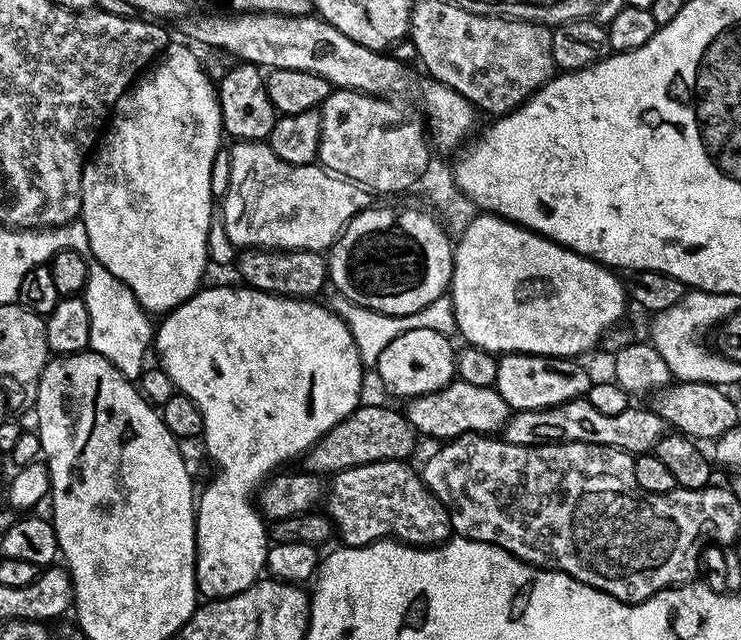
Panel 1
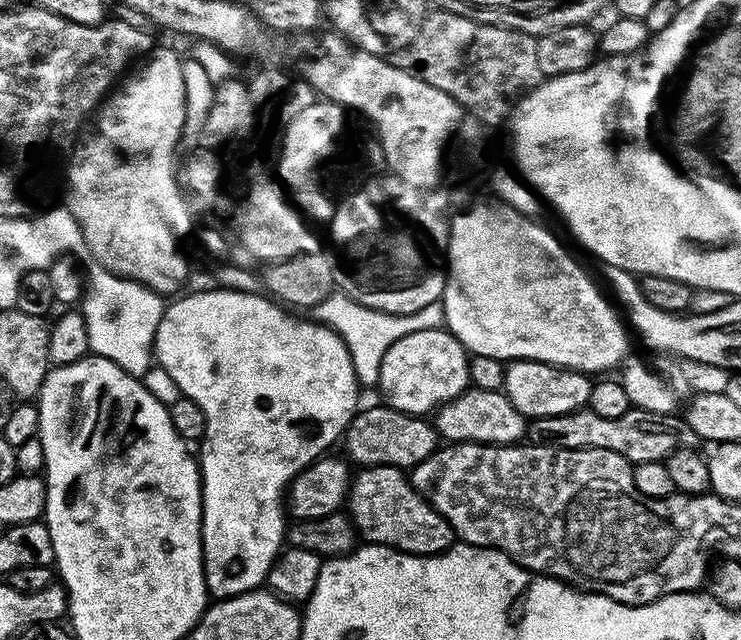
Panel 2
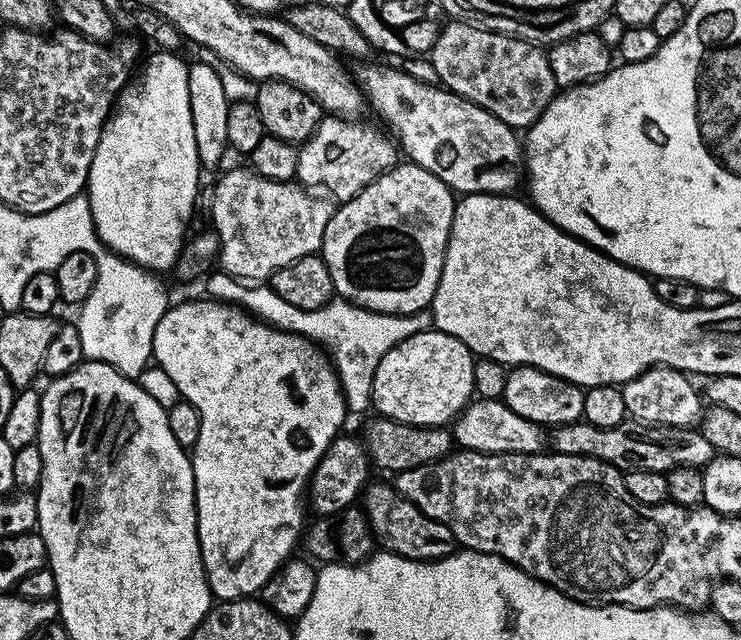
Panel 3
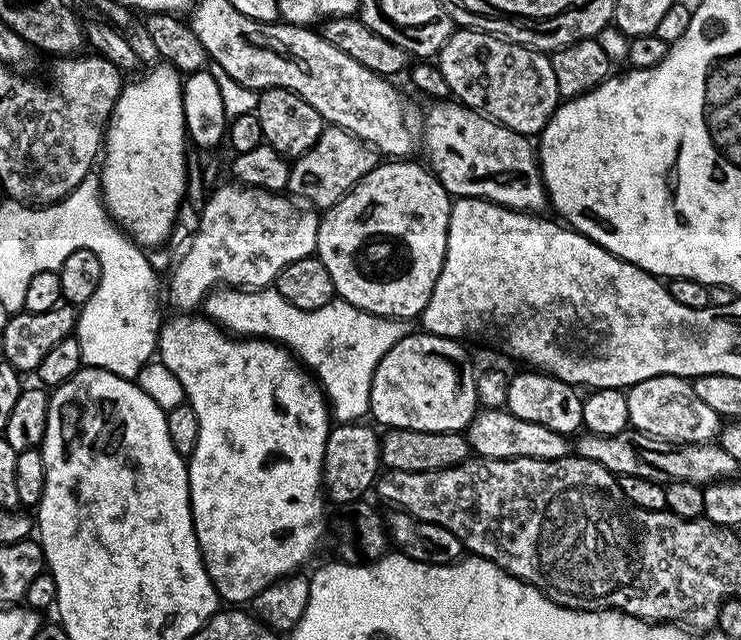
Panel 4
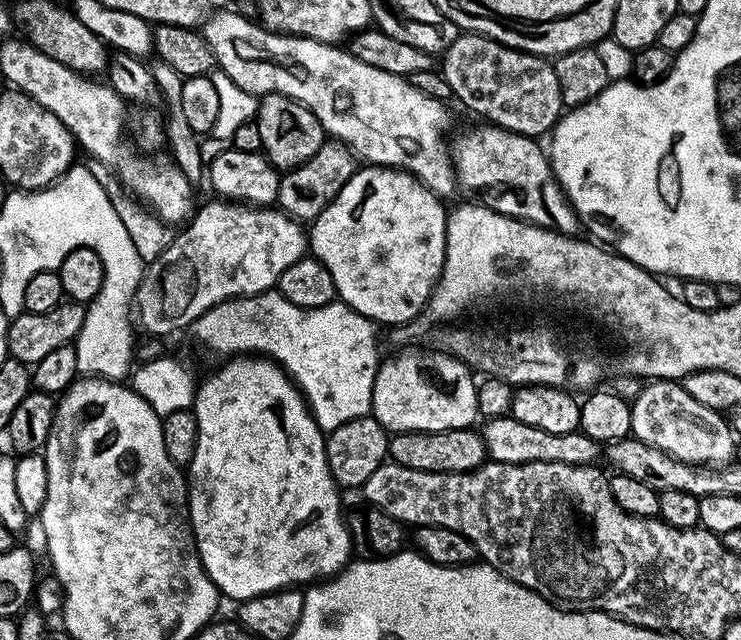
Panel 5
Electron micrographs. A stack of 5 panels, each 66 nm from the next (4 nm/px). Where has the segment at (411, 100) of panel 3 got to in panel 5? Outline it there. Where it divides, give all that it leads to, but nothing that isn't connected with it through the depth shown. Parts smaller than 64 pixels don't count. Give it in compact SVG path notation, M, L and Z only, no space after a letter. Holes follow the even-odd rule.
M480 122L477 128L468 128L454 136L450 140L450 155L456 183L459 191L468 195L465 197L493 208L498 214L553 228L564 236L581 235L580 219L552 172L548 153L536 145L539 143L533 137L487 122Z

